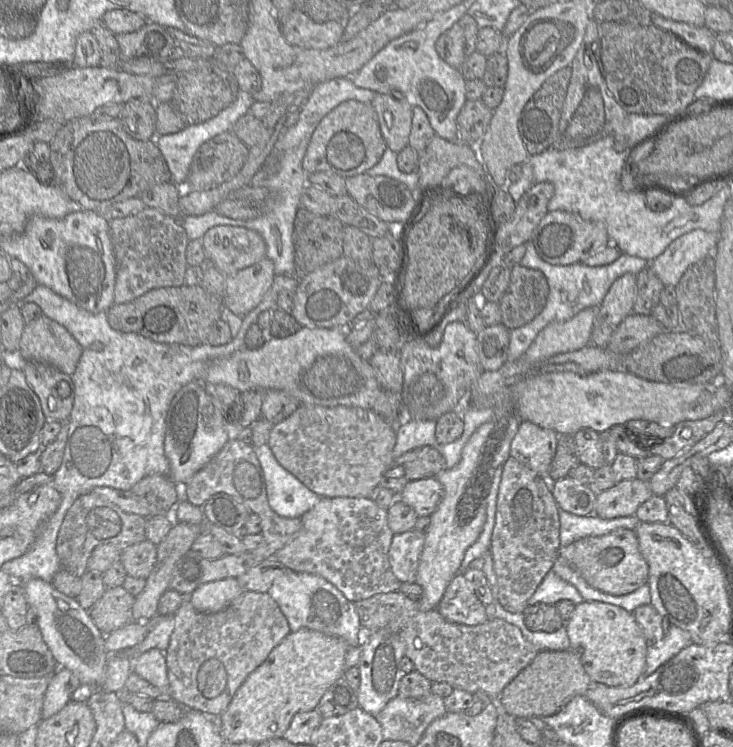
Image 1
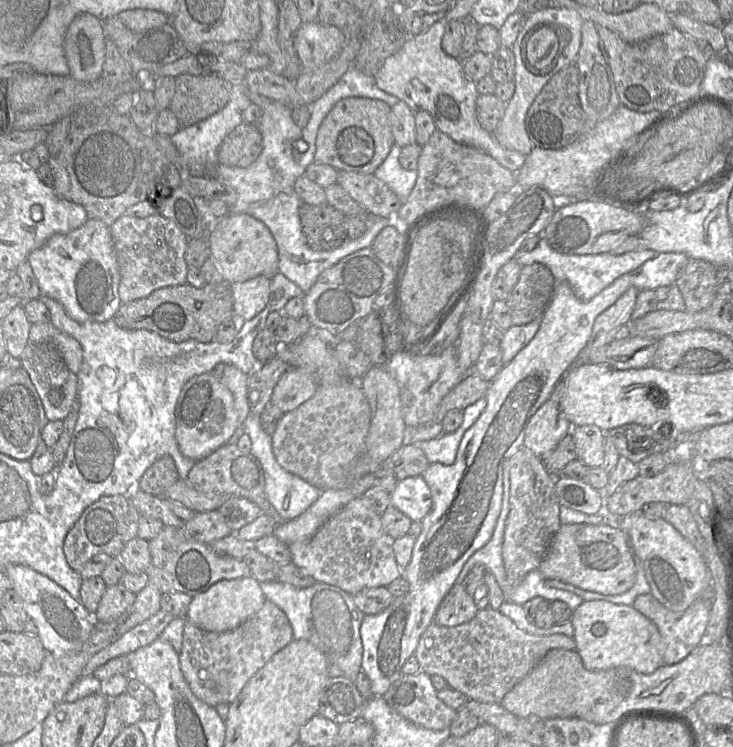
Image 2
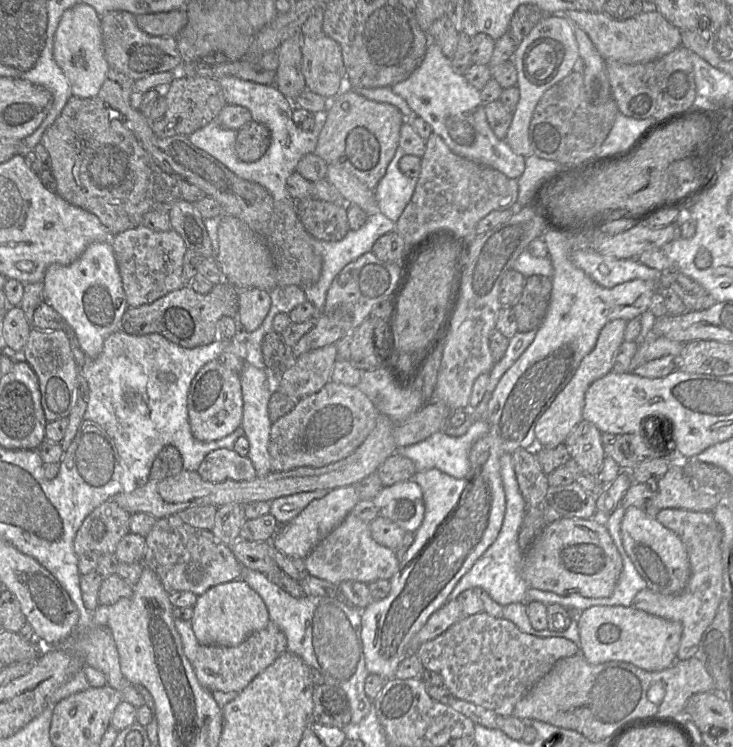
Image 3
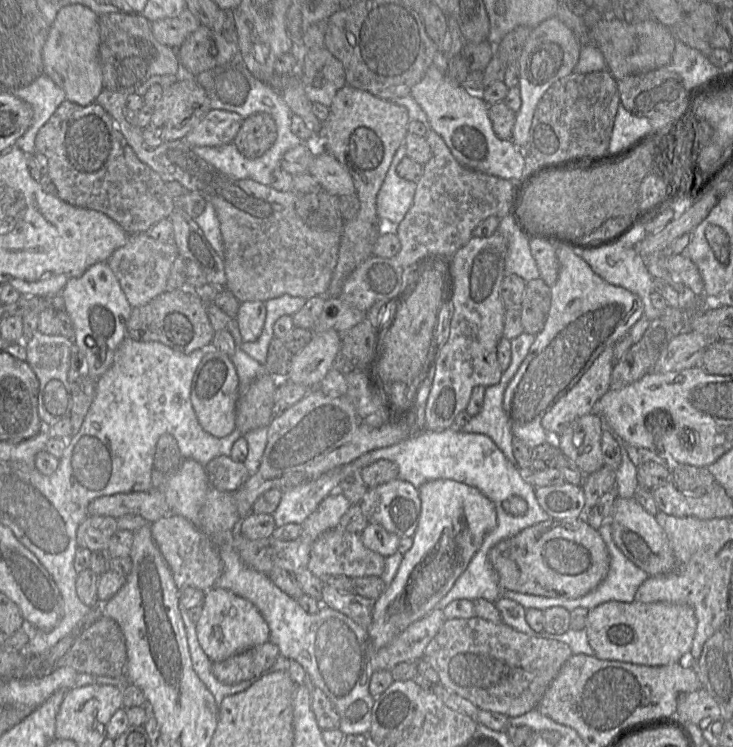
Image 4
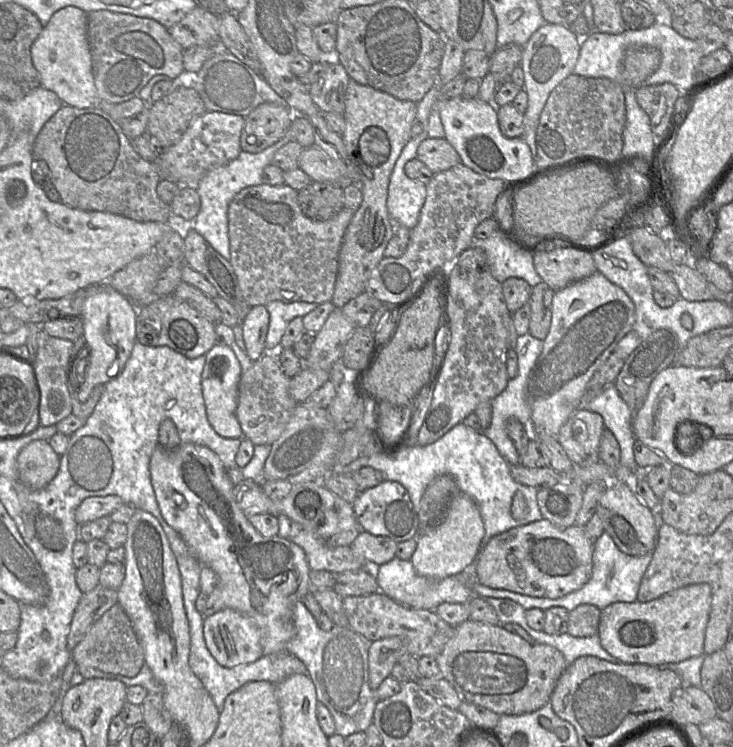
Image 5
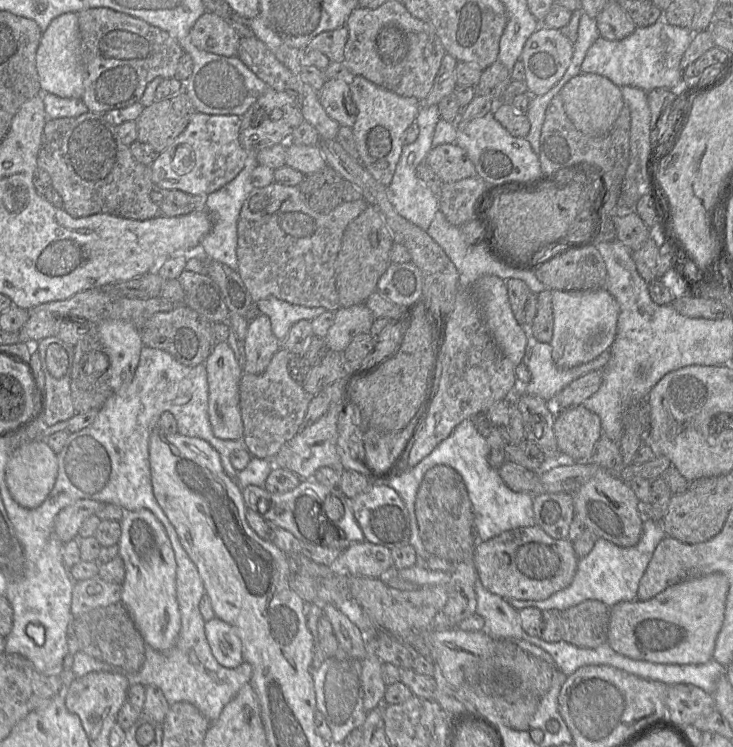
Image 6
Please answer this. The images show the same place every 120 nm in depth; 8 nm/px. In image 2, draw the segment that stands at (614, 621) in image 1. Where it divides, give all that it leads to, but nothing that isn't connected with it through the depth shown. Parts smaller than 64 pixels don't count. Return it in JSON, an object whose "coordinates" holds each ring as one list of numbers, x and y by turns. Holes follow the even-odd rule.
{"coordinates":[[605,600,584,601,573,611,571,622,576,651,587,670,629,667,642,674,651,674,664,664,665,642,657,626,632,605,617,605]]}

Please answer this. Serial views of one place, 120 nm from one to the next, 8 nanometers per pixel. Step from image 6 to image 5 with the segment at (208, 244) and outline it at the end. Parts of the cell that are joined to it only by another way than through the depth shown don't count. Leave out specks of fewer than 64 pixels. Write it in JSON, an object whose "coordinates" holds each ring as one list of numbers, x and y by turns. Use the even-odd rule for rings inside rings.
{"coordinates":[[289,129,285,136,271,147,260,153,241,151,237,158,229,163,213,168,201,178,197,192,200,196,201,207,191,223,195,229,219,254,229,261,229,235,228,235,228,207,234,196,242,189,249,186,262,184,262,174,266,166,272,163,275,153,284,145,293,141,293,135]]}

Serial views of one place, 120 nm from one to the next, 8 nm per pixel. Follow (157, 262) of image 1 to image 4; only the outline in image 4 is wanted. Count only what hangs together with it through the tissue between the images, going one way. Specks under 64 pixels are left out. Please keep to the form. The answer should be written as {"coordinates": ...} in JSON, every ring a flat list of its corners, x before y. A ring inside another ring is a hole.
{"coordinates":[[147,232,129,234,126,243,116,249,107,263,117,278,119,285,132,308,148,304,166,292,171,268,179,256,174,242,161,242]]}

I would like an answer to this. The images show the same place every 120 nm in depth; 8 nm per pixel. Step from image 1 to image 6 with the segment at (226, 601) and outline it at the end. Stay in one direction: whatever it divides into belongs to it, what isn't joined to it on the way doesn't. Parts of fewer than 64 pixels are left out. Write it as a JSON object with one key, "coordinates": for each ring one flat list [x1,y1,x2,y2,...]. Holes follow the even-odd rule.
{"coordinates":[[213,618,205,623,205,635,213,656,221,666,235,669,244,662,242,642,234,627]]}

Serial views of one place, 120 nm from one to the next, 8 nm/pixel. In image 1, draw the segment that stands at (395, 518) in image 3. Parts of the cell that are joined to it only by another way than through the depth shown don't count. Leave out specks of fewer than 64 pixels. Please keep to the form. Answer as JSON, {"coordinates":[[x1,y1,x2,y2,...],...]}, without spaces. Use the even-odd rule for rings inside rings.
{"coordinates":[[436,477,409,481,397,498,409,505,418,516,430,516,443,496,443,486]]}

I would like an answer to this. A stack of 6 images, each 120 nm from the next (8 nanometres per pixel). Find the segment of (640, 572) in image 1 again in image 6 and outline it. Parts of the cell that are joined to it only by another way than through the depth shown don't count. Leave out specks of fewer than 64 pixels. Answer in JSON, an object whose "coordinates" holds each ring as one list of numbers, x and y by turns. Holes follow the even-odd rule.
{"coordinates":[[536,524,510,529,489,540,477,542,472,560,478,579,490,592,504,599,545,600,570,585,577,570,579,557,568,538,555,539]]}

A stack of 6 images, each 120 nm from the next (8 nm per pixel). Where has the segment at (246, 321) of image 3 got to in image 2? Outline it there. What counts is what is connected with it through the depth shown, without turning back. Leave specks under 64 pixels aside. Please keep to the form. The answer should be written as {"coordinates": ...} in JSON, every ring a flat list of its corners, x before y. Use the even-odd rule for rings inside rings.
{"coordinates":[[267,276,231,284,234,314,243,317,245,321,251,320,267,305,270,297,270,281]]}

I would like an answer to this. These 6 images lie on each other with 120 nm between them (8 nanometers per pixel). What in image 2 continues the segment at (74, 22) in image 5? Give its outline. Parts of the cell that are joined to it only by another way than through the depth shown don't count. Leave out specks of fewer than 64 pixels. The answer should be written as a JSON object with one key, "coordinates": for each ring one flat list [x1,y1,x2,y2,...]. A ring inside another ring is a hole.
{"coordinates":[[87,12,78,14,66,31,64,52,72,78,81,82,101,78,105,60,102,21]]}

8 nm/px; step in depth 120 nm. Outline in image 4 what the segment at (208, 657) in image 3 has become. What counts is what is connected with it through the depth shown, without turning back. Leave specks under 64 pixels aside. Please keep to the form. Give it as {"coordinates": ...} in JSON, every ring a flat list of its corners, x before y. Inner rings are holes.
{"coordinates":[[267,641,226,660,213,662,212,672,220,682,228,685,257,680,270,670,279,656,279,648]]}

